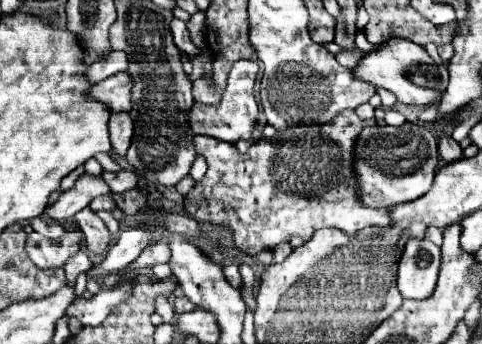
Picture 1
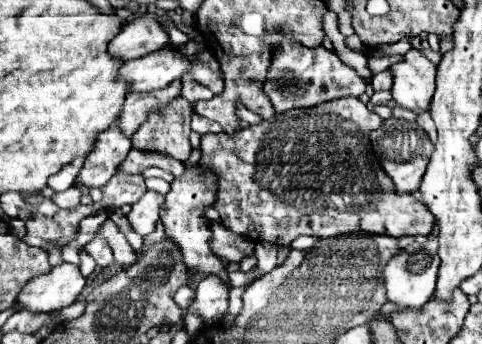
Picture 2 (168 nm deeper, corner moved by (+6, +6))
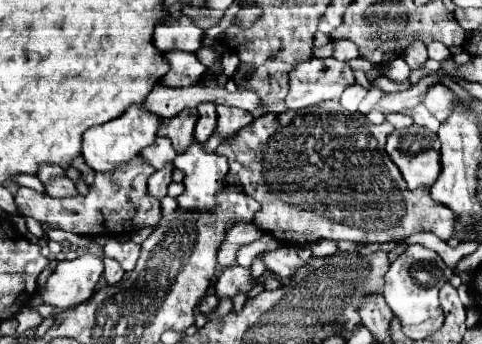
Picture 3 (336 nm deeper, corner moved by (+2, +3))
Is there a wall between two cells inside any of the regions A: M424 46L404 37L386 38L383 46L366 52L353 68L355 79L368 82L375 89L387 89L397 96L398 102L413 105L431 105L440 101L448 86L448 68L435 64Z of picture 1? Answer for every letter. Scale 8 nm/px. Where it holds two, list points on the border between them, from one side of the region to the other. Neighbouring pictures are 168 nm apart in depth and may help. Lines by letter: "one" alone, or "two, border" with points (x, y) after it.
A: one

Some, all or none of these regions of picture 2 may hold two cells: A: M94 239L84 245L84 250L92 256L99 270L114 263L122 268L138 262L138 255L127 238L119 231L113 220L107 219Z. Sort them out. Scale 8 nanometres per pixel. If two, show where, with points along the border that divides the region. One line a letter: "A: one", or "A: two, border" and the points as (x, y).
A: two, border (98, 232), (111, 250), (115, 263)

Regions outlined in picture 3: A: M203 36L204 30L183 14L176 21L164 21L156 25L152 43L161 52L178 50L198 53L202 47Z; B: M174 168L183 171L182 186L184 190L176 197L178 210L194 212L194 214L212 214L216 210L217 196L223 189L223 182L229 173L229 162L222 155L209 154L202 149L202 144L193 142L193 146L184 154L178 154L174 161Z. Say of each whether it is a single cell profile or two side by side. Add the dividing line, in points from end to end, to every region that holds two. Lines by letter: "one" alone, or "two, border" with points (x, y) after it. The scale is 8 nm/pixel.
A: one
B: one

